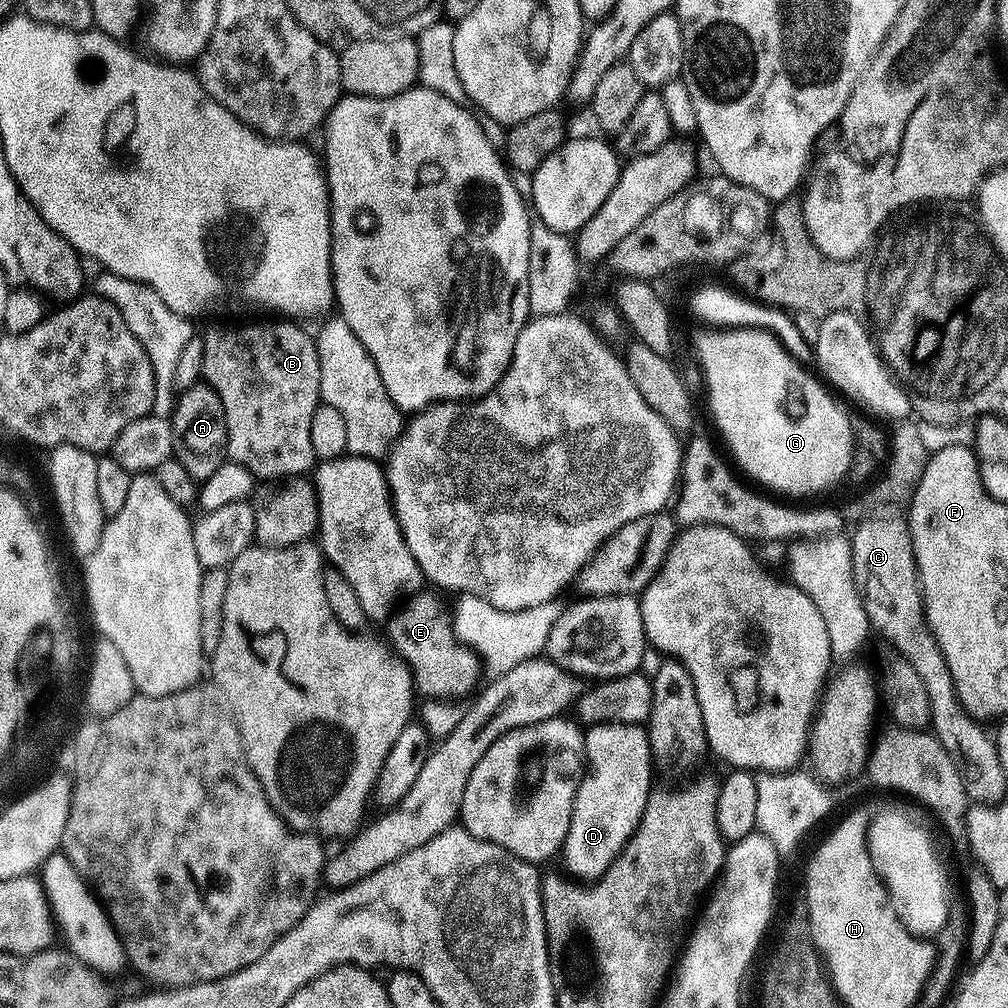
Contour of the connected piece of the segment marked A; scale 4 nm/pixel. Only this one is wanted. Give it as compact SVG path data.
M197 382L185 392L175 397L170 417L173 428L174 458L186 466L190 478L198 482L210 478L218 466L226 463L228 451L228 431L226 430L226 414L222 410L222 402L210 385Z

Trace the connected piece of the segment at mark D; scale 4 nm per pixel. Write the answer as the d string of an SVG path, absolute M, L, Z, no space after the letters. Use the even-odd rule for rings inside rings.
M593 724L584 732L586 771L574 798L570 830L562 849L563 871L581 881L599 880L628 844L646 810L652 784L652 751L647 727L638 724Z

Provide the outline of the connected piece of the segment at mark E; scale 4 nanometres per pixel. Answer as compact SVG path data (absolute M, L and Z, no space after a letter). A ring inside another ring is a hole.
M421 590L407 597L386 621L387 643L412 671L412 683L421 697L429 700L456 700L482 680L480 657L461 644L452 629L449 609L435 596L435 591Z

